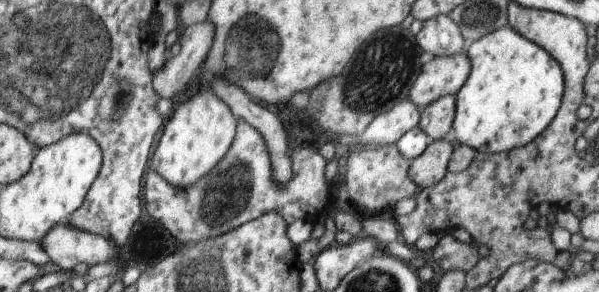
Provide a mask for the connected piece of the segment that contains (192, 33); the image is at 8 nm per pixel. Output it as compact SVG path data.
M205 19L202 23L189 25L184 30L179 46L179 53L176 56L171 55L171 59L165 63L165 66L152 75L153 90L160 98L170 99L178 92L183 92L187 88L187 83L191 80L193 72L195 72L208 57L214 41L215 32L214 24L209 19Z

